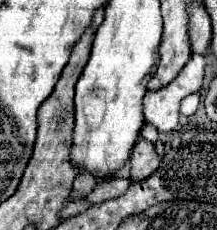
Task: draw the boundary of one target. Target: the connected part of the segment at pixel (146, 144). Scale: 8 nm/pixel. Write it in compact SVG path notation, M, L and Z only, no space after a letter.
M138 139L136 147L132 149L132 155L130 155L130 165L132 165L132 169L130 169L132 181L142 181L150 173L154 173L160 165L160 157L154 151L154 145L146 139Z

